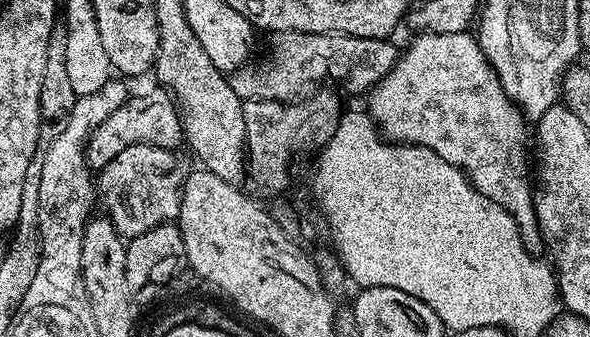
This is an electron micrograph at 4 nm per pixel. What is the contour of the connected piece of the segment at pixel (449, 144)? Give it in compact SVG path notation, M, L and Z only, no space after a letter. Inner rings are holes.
M470 31L454 32L453 34L441 34L440 32L425 32L416 35L416 40L408 46L395 61L395 65L391 67L391 72L385 74L385 78L381 78L378 84L371 89L366 97L367 105L365 111L372 120L375 121L379 133L383 135L383 139L391 141L393 144L416 144L417 146L425 146L429 150L433 150L437 154L441 154L441 158L445 158L445 162L449 162L453 166L457 166L466 174L472 186L481 194L485 194L485 198L489 198L493 202L497 202L497 206L501 206L504 210L515 217L519 232L523 235L525 246L532 250L538 249L541 244L539 234L539 223L535 217L535 198L533 195L533 168L527 165L527 128L525 117L519 111L518 106L511 101L505 94L505 90L501 86L501 82L497 78L497 74L493 70L493 66L487 60L486 54L481 50L478 39Z

